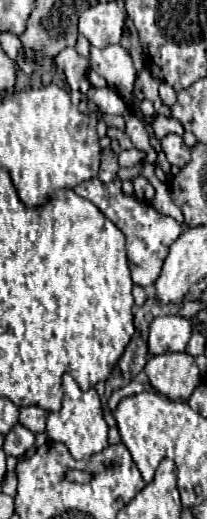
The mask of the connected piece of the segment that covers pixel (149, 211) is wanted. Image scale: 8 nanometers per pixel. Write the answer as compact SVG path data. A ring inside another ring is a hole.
M93 178L93 180L81 182L79 186L75 186L75 192L81 198L87 198L89 202L93 202L125 234L127 258L129 258L133 284L143 286L143 288L153 284L157 280L157 276L161 274L161 266L163 266L163 260L169 252L171 242L177 240L177 236L183 232L183 226L179 226L173 218L159 214L151 204L139 202L135 196L125 196L121 192L121 180L115 180L111 184L103 184L99 178Z

